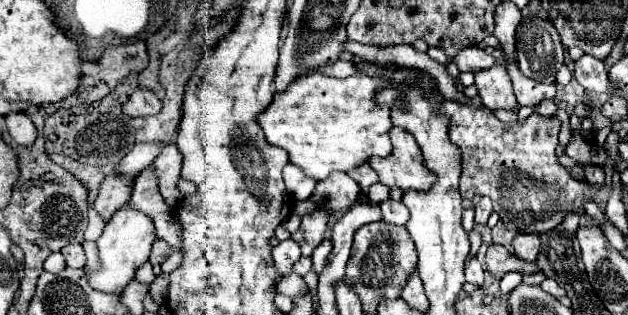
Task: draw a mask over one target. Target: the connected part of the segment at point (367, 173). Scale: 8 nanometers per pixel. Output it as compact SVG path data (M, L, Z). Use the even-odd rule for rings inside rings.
M367 163L357 165L357 167L349 169L349 171L347 171L347 175L349 175L349 177L353 177L353 179L359 183L359 187L361 187L363 191L367 191L367 187L369 187L371 183L379 181L379 179L375 177L375 171L373 171L373 169L371 169Z

